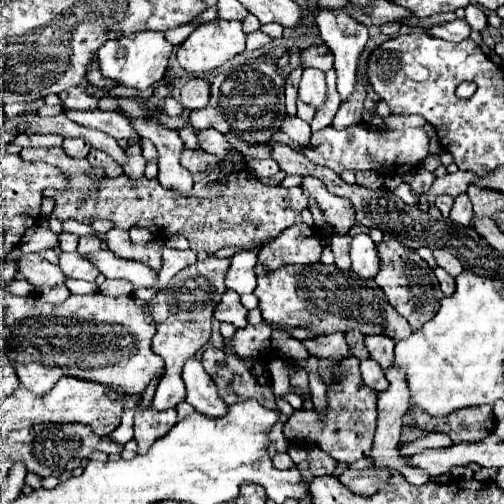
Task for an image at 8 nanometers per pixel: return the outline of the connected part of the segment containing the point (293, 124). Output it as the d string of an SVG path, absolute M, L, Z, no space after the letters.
M285 115L285 121L281 123L281 131L287 133L299 147L307 145L309 143L309 137L311 137L311 127L309 123L301 121L299 117L289 117Z

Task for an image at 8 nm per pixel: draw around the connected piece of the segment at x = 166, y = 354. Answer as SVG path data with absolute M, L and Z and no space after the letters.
M207 257L205 261L197 261L195 265L185 267L181 273L169 281L165 293L157 293L149 305L157 323L157 333L153 337L153 351L163 357L167 365L167 373L161 377L157 385L157 397L153 399L153 407L157 411L165 411L185 401L185 383L181 381L181 365L189 357L193 357L209 339L211 339L211 321L213 309L217 307L225 293L225 271L229 269L229 259Z

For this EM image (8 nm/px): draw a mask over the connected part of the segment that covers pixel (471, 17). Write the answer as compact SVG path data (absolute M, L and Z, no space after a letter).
M469 5L469 7L465 9L465 21L467 21L469 27L475 29L475 31L481 31L481 29L487 27L487 17L485 17L485 13L483 13L477 5Z

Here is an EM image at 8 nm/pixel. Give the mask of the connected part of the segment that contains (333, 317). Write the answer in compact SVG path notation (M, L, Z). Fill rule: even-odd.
M257 265L257 287L255 297L259 299L259 309L269 325L277 327L303 327L315 335L347 333L349 329L359 329L363 335L387 335L395 341L407 339L413 331L409 323L389 305L385 293L369 283L355 289L335 287L335 265L285 265L277 271L265 271Z

